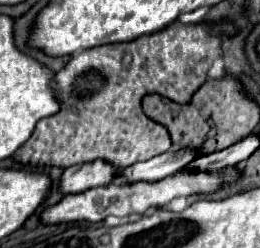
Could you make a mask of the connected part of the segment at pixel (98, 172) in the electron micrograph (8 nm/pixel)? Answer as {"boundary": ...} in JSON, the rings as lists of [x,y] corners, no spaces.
{"boundary":[[[101,159],[91,161],[91,163],[83,163],[83,165],[73,165],[63,171],[57,187],[65,195],[67,193],[81,193],[85,189],[109,185],[115,179],[115,171],[117,171],[115,167],[111,167],[105,161],[101,163]]]}

